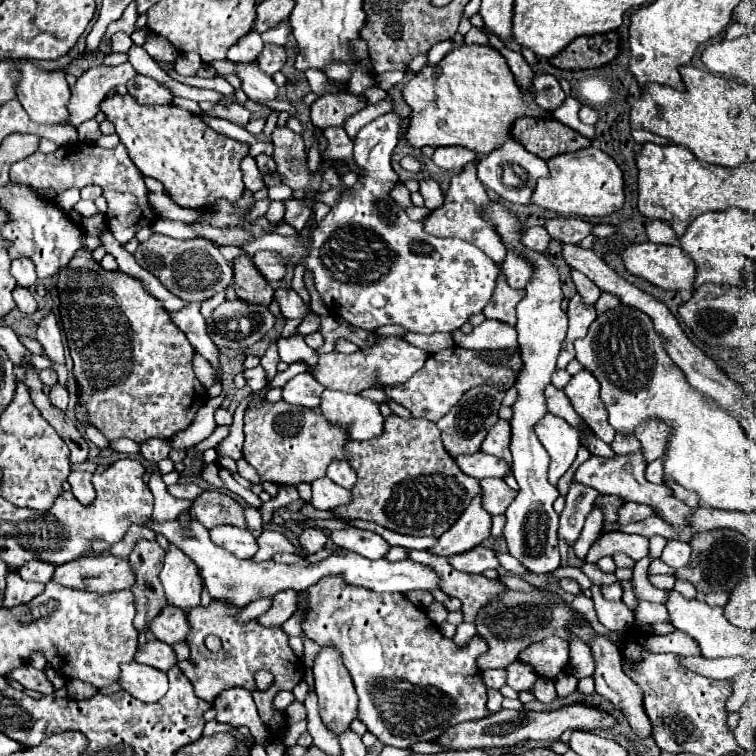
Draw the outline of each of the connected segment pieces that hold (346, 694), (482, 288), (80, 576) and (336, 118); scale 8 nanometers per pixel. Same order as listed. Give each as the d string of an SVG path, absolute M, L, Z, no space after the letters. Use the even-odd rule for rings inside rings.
M322 647L314 659L312 671L316 679L316 695L318 695L322 721L328 725L332 733L340 735L350 727L350 721L356 717L356 709L358 709L358 695L354 691L352 677L348 675L348 669L340 659L340 651L336 651L336 647Z
M394 111L384 113L384 115L376 117L372 123L368 123L368 125L358 133L358 137L356 137L356 141L354 141L354 161L364 169L364 175L362 175L360 183L352 187L350 193L342 193L340 201L338 201L338 203L330 209L330 213L316 225L316 229L314 229L312 233L296 235L296 237L282 237L282 235L278 235L278 233L270 233L270 235L264 235L264 237L260 237L260 239L254 239L254 241L246 243L246 245L244 245L244 251L246 251L248 255L254 255L254 253L258 253L258 251L262 251L262 249L278 251L286 263L290 263L290 261L300 263L302 259L306 259L306 269L310 269L310 271L314 273L316 289L318 289L318 293L322 295L322 301L326 303L326 307L330 309L330 313L336 315L336 317L346 319L348 323L352 323L352 325L356 325L356 327L360 327L360 329L374 331L374 329L380 327L380 325L394 323L394 325L402 325L404 329L408 329L408 331L412 331L412 333L428 333L428 335L430 335L430 333L436 333L436 331L446 331L446 333L450 333L452 329L462 327L470 315L476 315L476 313L480 313L480 311L486 307L486 303L488 303L490 297L492 297L494 281L496 281L496 277L498 277L500 269L498 269L498 265L496 265L490 257L486 257L486 255L484 255L478 247L474 247L472 243L466 243L466 241L456 239L456 237L434 237L434 235L428 235L428 233L422 229L422 225L420 225L418 221L410 221L410 219L406 217L404 209L402 209L398 203L392 201L392 197L388 195L388 191L390 191L392 185L398 181L398 175L396 175L396 173L392 171L392 167L390 167L390 157L392 157L392 151L394 151L394 147L396 147L396 143L398 143L398 135L400 135L400 115L396 115ZM308 237L314 239L314 243L312 243L310 247L308 247Z
M106 553L100 557L76 559L56 567L52 583L108 595L112 591L130 589L134 585L134 573L126 559L118 559Z
M336 93L336 95L324 95L318 97L310 105L312 123L320 129L328 127L342 127L348 117L356 115L360 109L364 109L366 103L362 103L358 97L350 93Z

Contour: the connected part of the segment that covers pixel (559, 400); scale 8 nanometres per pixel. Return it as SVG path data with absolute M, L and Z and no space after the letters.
M552 383L544 389L544 397L546 397L546 405L548 405L548 411L562 417L570 427L574 427L580 435L580 445L586 447L584 443L584 437L588 433L592 433L592 429L588 425L584 425L584 419L580 419L580 415L576 415L576 411L572 409L572 403L570 399L566 397L566 393L558 387L554 387Z

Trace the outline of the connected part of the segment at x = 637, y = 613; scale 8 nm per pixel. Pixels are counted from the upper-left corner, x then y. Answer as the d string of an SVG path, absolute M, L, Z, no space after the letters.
M636 599L636 609L634 609L634 617L638 623L642 625L652 625L656 621L670 621L668 611L662 603L650 603L650 601L640 601Z

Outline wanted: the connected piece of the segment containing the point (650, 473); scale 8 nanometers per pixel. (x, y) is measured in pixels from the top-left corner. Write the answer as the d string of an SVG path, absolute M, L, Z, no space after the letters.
M656 459L656 461L648 463L648 467L646 467L646 479L650 483L662 483L662 459Z

